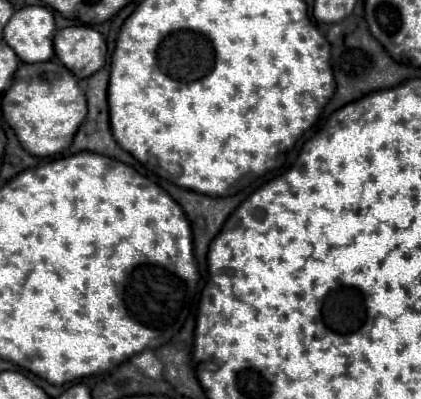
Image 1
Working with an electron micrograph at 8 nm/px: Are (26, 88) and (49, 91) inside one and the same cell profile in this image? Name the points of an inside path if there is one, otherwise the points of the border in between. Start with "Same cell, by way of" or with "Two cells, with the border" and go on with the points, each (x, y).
Same cell, by way of (37, 89)

